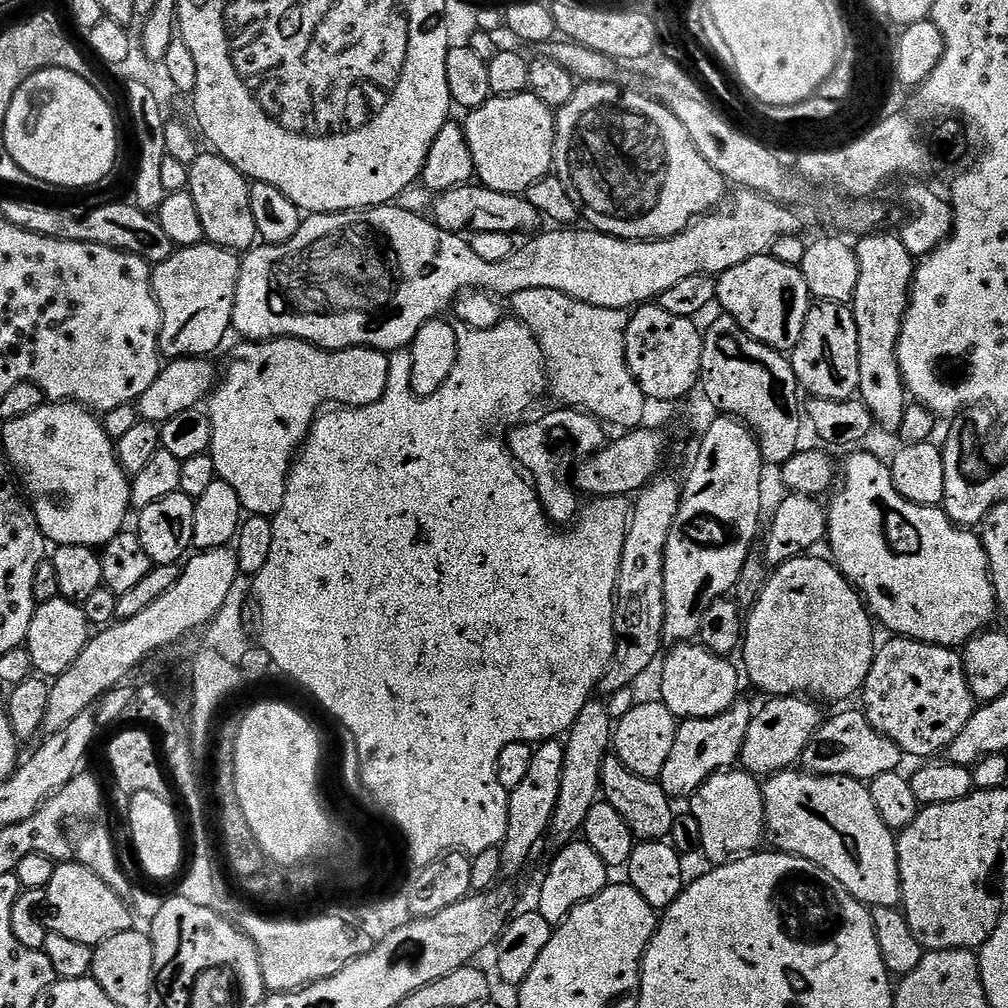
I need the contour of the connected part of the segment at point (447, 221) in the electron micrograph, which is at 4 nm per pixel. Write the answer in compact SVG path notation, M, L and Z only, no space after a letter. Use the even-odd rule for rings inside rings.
M473 182L449 192L439 193L432 201L430 219L433 224L447 232L501 232L504 236L512 236L515 232L535 233L536 223L541 223L542 217L534 210L534 206L530 206L527 195L506 194Z

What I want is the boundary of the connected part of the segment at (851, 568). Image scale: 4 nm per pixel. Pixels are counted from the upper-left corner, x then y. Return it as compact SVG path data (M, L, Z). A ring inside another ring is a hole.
M853 451L848 461L844 464L844 485L835 489L836 497L832 500L832 505L827 505L828 514L828 534L826 537L827 547L832 547L831 559L842 575L847 580L852 581L857 592L864 598L868 605L869 613L877 625L885 624L897 637L906 640L917 640L923 644L937 644L939 648L959 649L968 643L978 632L985 631L992 619L997 619L998 605L996 603L996 591L992 585L992 578L988 575L988 555L984 549L984 544L980 541L979 535L975 531L961 528L958 524L953 524L949 520L943 507L929 506L927 504L915 504L907 500L892 485L892 470L887 463L884 464L872 452Z

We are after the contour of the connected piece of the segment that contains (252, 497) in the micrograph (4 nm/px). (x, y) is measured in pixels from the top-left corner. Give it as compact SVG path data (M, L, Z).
M291 338L240 342L240 345L232 352L232 361L229 362L228 369L225 372L223 369L222 379L210 393L210 399L206 404L206 411L210 418L210 426L212 427L212 437L210 438L208 452L214 462L214 470L217 477L225 480L234 489L234 494L238 494L241 509L245 513L271 518L283 509L284 497L288 494L288 474L292 471L294 457L297 455L298 449L303 445L304 440L308 437L308 430L312 426L312 421L316 419L318 413L325 407L323 404L327 400L333 400L336 403L333 405L336 406L361 408L362 406L370 406L374 402L378 402L386 390L388 361L389 357L385 353L378 351L377 348L344 348L340 352L329 352L325 349L317 348L315 344L307 344L304 340L293 340Z

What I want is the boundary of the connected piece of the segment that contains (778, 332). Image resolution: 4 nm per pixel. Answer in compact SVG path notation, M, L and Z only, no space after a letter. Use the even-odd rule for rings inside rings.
M770 254L750 258L730 270L720 273L716 280L716 299L719 307L724 307L721 309L727 315L732 316L736 326L750 338L762 342L766 347L773 348L776 352L785 354L791 353L792 349L798 346L798 342L802 338L802 330L806 326L810 297L806 278L802 278L797 265L778 262L778 258L774 258Z

